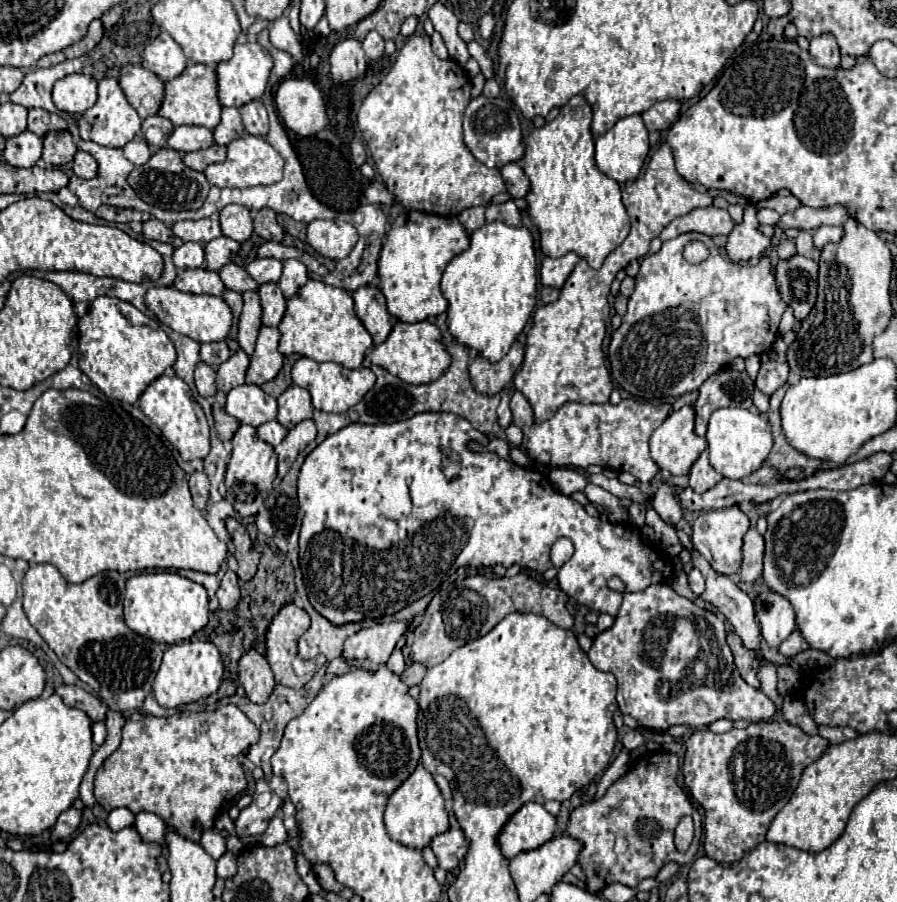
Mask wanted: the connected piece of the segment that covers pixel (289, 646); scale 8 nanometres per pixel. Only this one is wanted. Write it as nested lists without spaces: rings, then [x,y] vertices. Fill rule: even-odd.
[[[294,602],[282,606],[278,614],[272,618],[268,630],[266,630],[266,660],[276,676],[276,682],[300,688],[312,678],[312,670],[304,672],[304,660],[302,660],[302,674],[298,674],[296,666],[300,664],[296,654],[296,638],[308,630],[310,618],[308,614],[298,608]]]

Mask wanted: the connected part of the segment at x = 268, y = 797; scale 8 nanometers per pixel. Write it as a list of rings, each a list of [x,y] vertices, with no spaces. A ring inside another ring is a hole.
[[[258,780],[252,804],[242,808],[238,818],[234,820],[236,834],[240,838],[262,834],[268,828],[268,822],[274,818],[274,814],[280,806],[282,806],[282,798],[278,794],[274,794],[264,780]]]

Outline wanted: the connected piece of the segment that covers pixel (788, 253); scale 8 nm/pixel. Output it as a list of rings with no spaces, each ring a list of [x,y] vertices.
[[[784,238],[784,240],[778,244],[778,258],[780,258],[780,260],[790,260],[794,254],[796,254],[794,240]]]

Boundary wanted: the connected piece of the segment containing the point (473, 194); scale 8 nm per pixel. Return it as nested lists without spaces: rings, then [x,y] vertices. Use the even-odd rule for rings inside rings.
[[[422,34],[406,38],[406,44],[400,50],[388,76],[364,98],[358,110],[358,128],[366,138],[368,153],[386,188],[404,208],[440,216],[458,216],[462,210],[470,206],[486,206],[492,196],[506,192],[500,170],[478,162],[464,146],[462,114],[470,102],[470,88],[472,82],[466,70],[452,60],[436,58],[430,48],[430,38]]]

